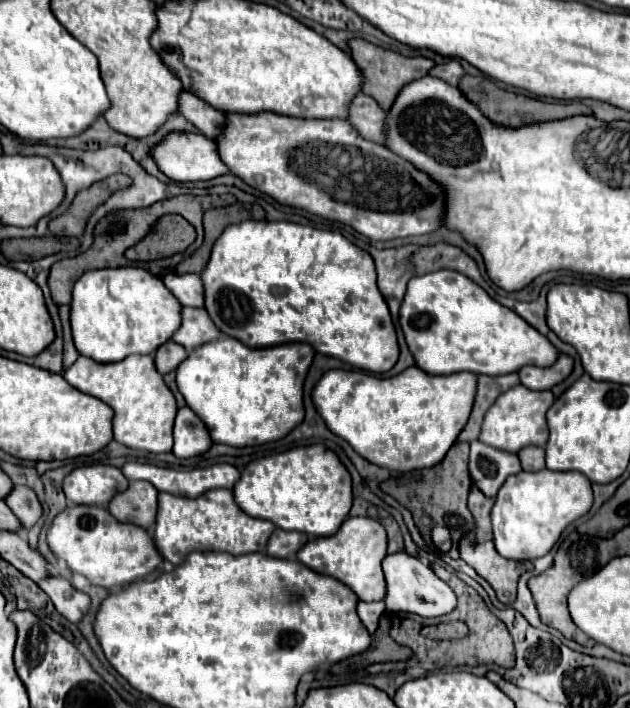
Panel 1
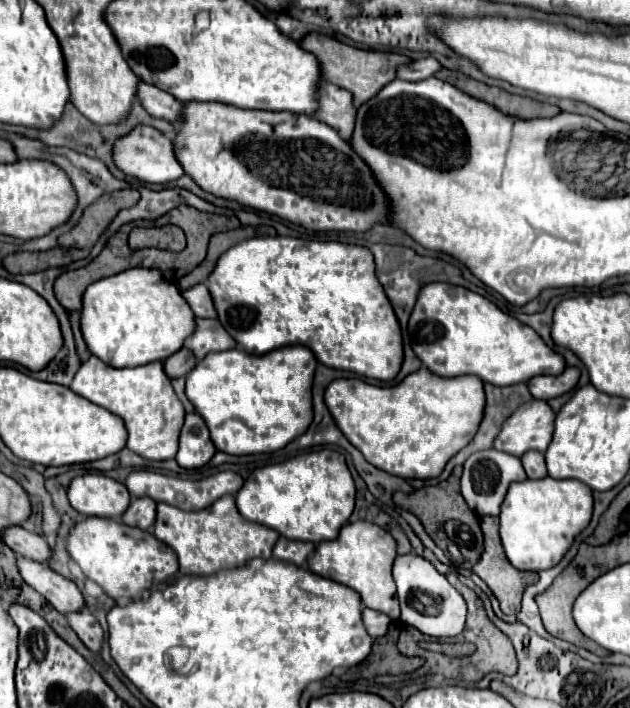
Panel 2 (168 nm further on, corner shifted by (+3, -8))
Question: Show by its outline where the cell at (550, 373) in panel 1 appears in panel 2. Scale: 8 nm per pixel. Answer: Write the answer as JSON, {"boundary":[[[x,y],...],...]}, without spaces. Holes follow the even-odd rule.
{"boundary":[[[566,367],[566,371],[558,377],[552,377],[552,375],[540,375],[540,377],[534,377],[528,381],[528,387],[530,387],[530,393],[536,397],[536,399],[554,399],[554,397],[560,397],[564,393],[568,393],[570,389],[576,387],[580,379],[580,369],[576,367]]]}

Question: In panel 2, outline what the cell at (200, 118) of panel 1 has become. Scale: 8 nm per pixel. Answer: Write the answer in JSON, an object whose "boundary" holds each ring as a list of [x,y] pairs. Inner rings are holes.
{"boundary":[[[140,81],[140,83],[138,83],[136,97],[138,97],[138,101],[142,103],[142,107],[144,107],[152,117],[166,119],[166,121],[170,121],[170,123],[174,123],[174,125],[180,123],[182,103],[178,103],[172,95],[166,95],[166,91],[158,91],[158,87]]]}

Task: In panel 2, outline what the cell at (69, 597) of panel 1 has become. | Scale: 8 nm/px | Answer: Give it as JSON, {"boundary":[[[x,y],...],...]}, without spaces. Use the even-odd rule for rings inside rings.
{"boundary":[[[80,611],[80,613],[66,615],[66,619],[72,625],[72,629],[78,633],[78,637],[82,639],[82,643],[90,651],[100,653],[102,641],[104,641],[104,631],[102,631],[100,623],[96,621],[96,617],[90,611]]]}

